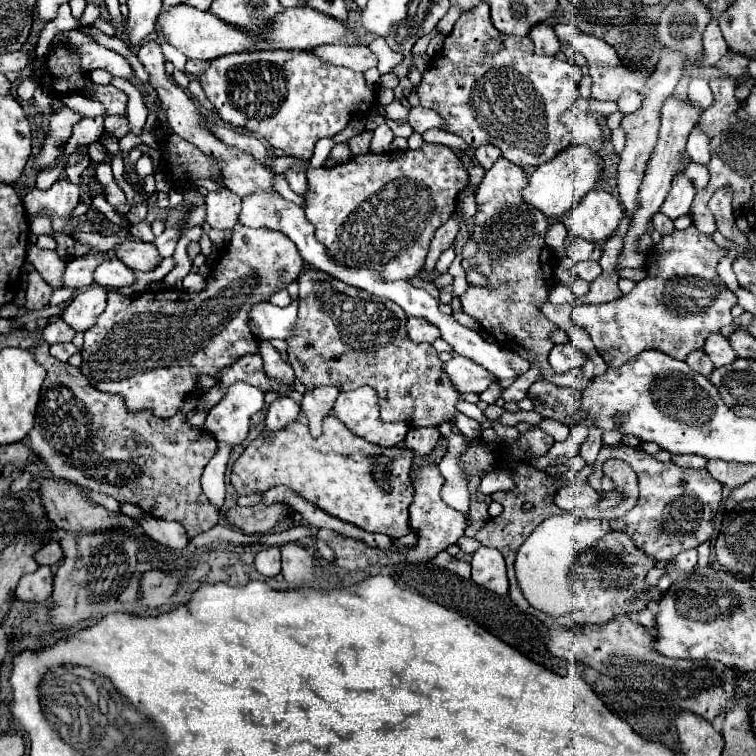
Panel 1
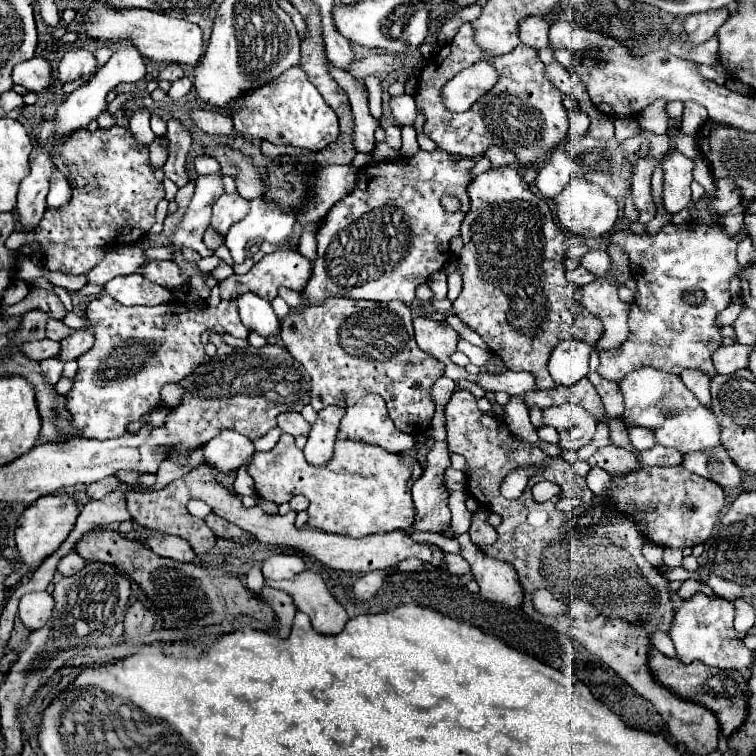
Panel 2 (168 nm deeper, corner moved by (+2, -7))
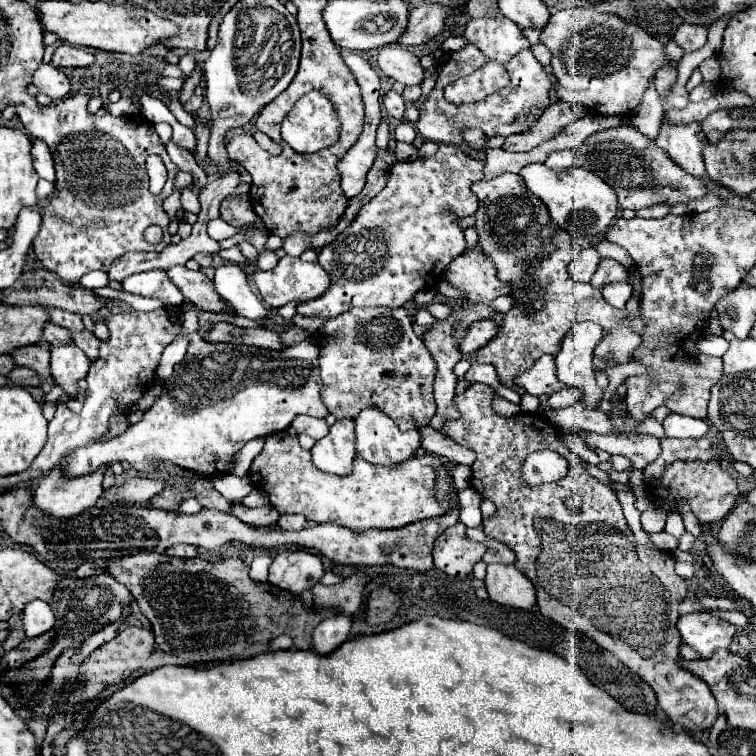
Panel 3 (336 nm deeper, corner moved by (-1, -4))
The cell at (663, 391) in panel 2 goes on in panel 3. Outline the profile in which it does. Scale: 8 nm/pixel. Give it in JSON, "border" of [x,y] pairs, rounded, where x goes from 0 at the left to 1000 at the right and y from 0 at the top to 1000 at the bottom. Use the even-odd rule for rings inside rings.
{"border":[[[885,546],[880,552],[877,565],[880,565],[880,575],[893,581],[925,581],[938,567],[938,562],[930,554],[917,554],[896,546]]]}

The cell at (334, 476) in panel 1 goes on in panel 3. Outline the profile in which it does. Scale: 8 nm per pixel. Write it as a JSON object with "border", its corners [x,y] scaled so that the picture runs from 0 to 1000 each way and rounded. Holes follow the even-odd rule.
{"border":[[[369,573],[351,578],[348,597],[335,607],[329,620],[329,634],[337,647],[356,655],[358,668],[372,679],[398,679],[411,692],[443,692],[451,697],[459,697],[470,705],[485,702],[485,700],[522,700],[541,694],[554,687],[578,684],[586,681],[594,673],[591,652],[599,647],[599,634],[594,631],[594,623],[589,620],[589,612],[578,602],[554,602],[544,604],[541,610],[525,612],[525,618],[507,618],[507,615],[491,615],[483,607],[470,604],[467,607],[467,626],[464,628],[440,628],[427,626],[411,612],[409,597],[403,597],[390,575]]]}

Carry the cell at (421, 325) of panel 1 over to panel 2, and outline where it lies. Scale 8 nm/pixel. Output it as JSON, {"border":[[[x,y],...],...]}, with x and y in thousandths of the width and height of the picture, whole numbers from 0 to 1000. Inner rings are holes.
{"border":[[[550,421],[548,423],[548,437],[550,437],[550,452],[553,458],[574,471],[579,479],[587,479],[587,495],[598,503],[606,503],[616,497],[611,487],[598,481],[595,468],[603,466],[603,455],[608,450],[608,442],[595,434],[590,426],[569,423],[569,421]]]}

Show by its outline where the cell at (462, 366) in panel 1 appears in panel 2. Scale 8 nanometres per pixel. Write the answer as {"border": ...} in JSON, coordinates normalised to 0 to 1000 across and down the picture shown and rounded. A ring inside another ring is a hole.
{"border":[[[669,489],[661,497],[651,497],[646,492],[632,495],[632,511],[643,519],[669,519],[675,524],[680,521],[696,521],[701,516],[712,516],[709,500],[701,492],[675,492]]]}

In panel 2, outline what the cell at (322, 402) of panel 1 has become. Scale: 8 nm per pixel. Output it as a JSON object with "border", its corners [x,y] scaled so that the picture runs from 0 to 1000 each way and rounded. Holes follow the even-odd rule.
{"border":[[[434,537],[421,545],[421,556],[413,561],[413,574],[407,577],[402,603],[405,611],[413,616],[429,616],[442,603],[442,587],[447,582],[447,563],[452,550],[458,548],[455,540]]]}

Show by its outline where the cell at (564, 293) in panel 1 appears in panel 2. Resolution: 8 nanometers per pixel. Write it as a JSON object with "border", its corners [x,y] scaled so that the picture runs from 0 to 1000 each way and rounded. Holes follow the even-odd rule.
{"border":[[[907,294],[897,299],[881,296],[868,310],[836,310],[833,304],[815,304],[807,310],[807,320],[820,323],[833,341],[833,357],[844,376],[844,397],[833,407],[833,429],[839,434],[831,452],[815,463],[794,466],[794,476],[802,476],[802,481],[794,487],[794,495],[812,497],[817,492],[817,479],[831,476],[833,487],[862,484],[894,497],[907,487],[918,487],[937,495],[939,500],[947,497],[942,468],[955,455],[952,434],[947,434],[947,415],[966,402],[966,370],[974,368],[981,357],[981,352],[974,347],[974,328],[976,320],[987,312],[987,299],[981,299],[976,310],[966,312],[952,296],[937,299],[929,294]]]}

